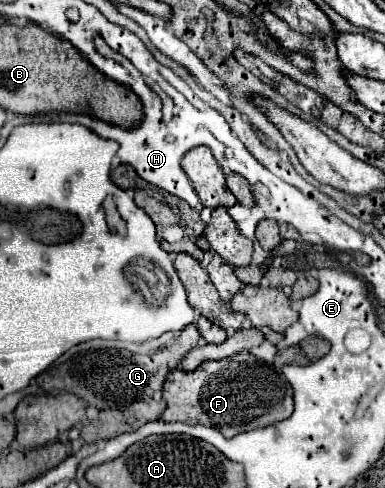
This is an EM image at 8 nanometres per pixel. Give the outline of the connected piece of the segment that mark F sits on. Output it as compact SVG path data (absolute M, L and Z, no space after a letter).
M240 352L224 360L206 360L194 372L172 370L164 382L162 398L166 400L162 414L166 422L216 426L226 438L280 422L294 412L290 382L282 372L254 358L250 352Z

